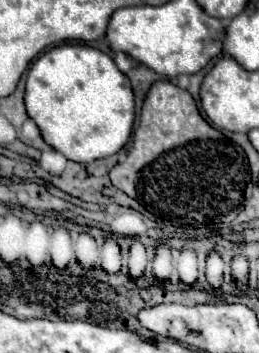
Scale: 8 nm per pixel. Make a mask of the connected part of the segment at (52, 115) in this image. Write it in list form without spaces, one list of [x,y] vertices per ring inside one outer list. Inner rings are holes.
[[[67,42],[63,46],[55,46],[31,64],[27,74],[25,108],[29,118],[39,126],[43,140],[51,148],[61,152],[67,160],[83,164],[119,152],[127,144],[135,120],[133,90],[127,76],[119,72],[115,62],[107,54],[83,43]]]

